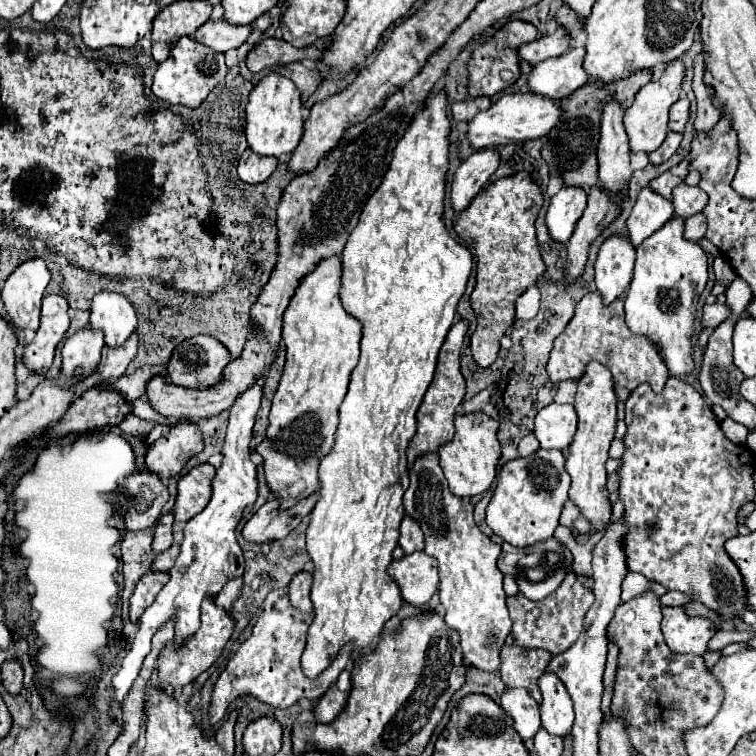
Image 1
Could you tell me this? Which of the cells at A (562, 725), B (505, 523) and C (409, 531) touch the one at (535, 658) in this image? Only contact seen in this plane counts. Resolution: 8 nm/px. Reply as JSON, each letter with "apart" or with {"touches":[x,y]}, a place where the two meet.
{"A":{"touches":[539,687]},"B":"apart","C":"apart"}

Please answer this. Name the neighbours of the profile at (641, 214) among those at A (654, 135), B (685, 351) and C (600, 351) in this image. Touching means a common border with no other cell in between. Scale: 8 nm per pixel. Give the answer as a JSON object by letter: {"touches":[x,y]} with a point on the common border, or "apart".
{"A":"apart","B":{"touches":[655,231]},"C":"apart"}

